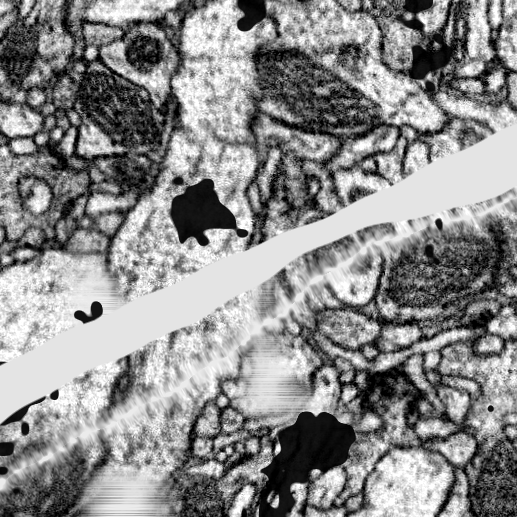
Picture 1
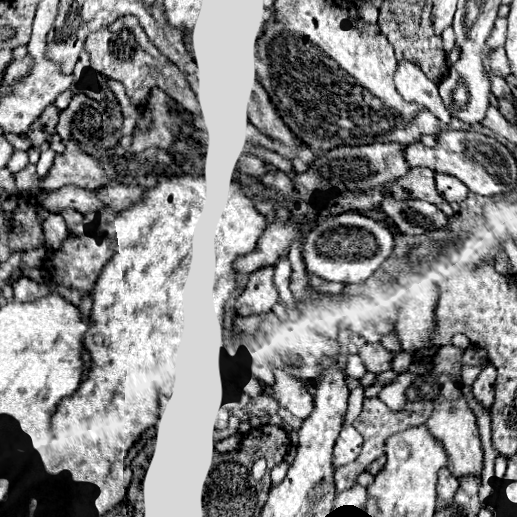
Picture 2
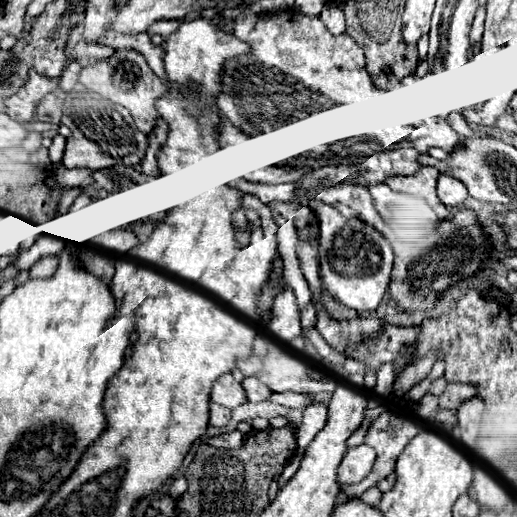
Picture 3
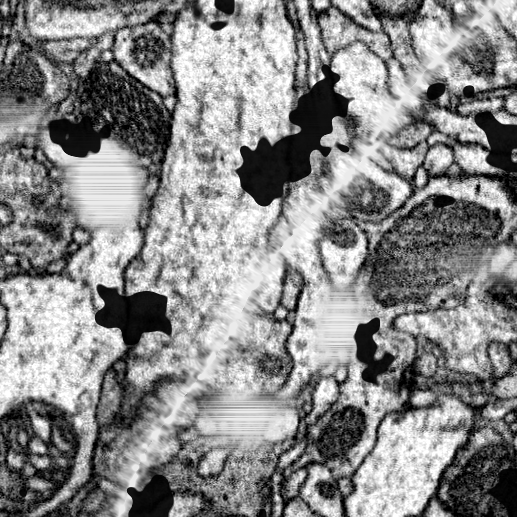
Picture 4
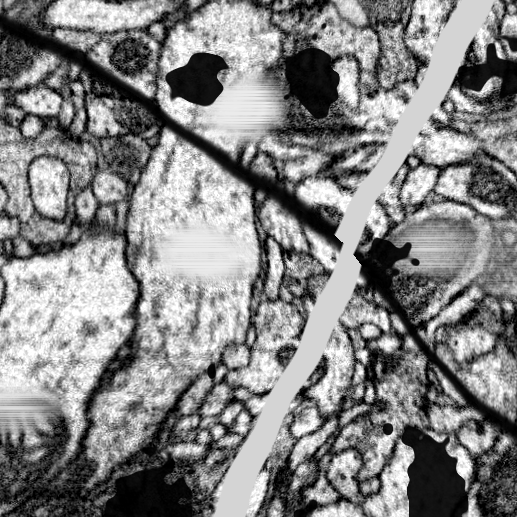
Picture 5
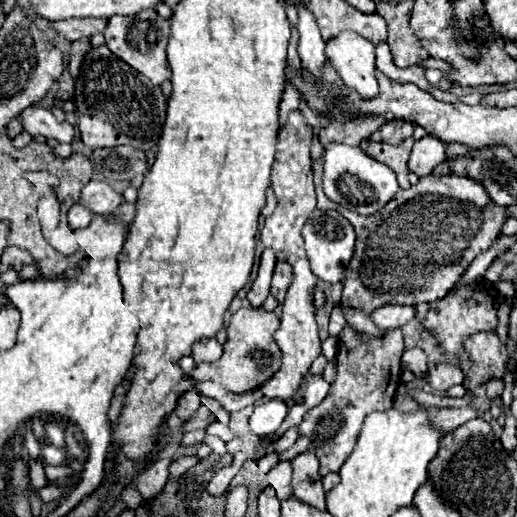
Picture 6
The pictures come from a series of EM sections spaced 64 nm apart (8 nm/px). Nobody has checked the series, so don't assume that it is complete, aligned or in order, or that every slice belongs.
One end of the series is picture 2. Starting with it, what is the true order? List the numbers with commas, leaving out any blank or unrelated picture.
2, 3, 1, 5, 6, 4

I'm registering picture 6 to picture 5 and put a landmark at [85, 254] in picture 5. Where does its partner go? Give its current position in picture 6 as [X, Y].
[96, 283]

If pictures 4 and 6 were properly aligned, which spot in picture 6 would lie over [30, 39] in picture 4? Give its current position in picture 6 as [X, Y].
[25, 22]

